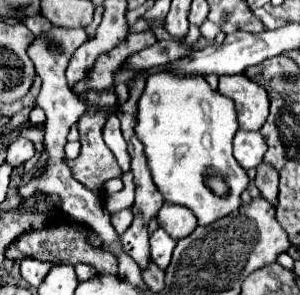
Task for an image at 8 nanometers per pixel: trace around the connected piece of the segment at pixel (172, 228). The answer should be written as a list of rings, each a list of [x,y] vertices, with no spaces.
[[[165,203],[157,213],[159,227],[163,227],[175,241],[191,235],[197,227],[195,215],[189,209],[183,209],[183,205]]]

